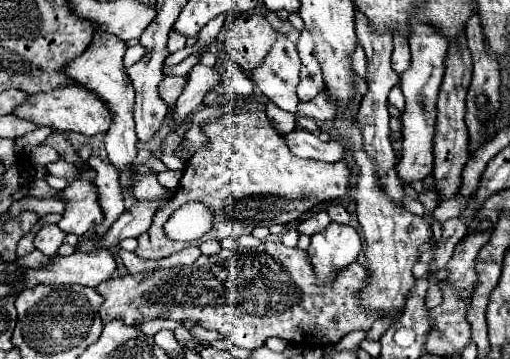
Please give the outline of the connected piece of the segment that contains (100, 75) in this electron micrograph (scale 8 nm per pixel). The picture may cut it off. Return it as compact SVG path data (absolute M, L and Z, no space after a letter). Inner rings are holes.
M93 25L91 45L85 49L83 55L79 55L73 63L69 63L69 67L65 67L65 73L71 75L77 83L85 85L89 91L95 91L103 99L103 103L109 107L109 111L113 115L113 123L111 123L109 131L105 133L105 149L107 149L109 161L121 171L123 189L133 189L133 175L129 175L127 171L131 171L131 163L137 153L137 149L135 149L137 135L135 135L135 121L133 121L135 89L127 77L125 65L123 65L125 49L127 49L125 41L123 41L123 45L119 45L115 35L109 35L99 25ZM115 49L123 49L123 51L115 51Z

